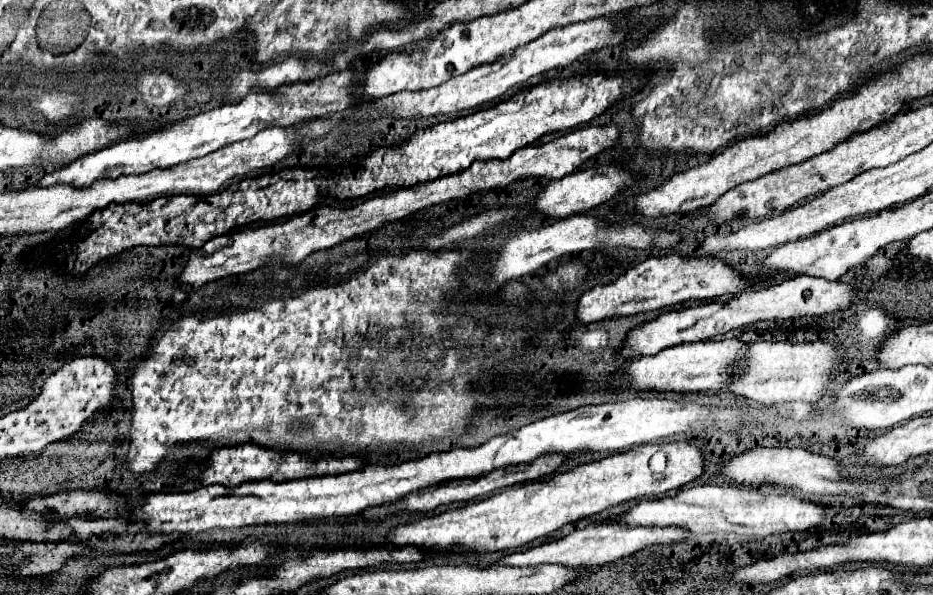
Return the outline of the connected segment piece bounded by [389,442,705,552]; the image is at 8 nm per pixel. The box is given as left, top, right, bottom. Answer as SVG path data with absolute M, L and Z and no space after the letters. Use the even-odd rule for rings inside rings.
M689 442L643 444L597 462L575 466L573 470L555 474L553 478L529 482L519 488L505 488L501 494L495 494L487 500L471 502L463 508L449 510L433 518L423 518L407 526L399 526L389 536L389 542L397 546L415 544L435 550L457 550L457 552L461 552L461 548L463 552L467 552L467 546L473 546L473 552L513 550L533 542L535 538L549 536L551 532L555 532L565 524L593 516L621 502L659 496L669 490L681 488L697 480L703 472L705 472L705 456L697 446ZM657 452L663 452L667 456L667 466L663 472L653 472L649 466L649 460Z

